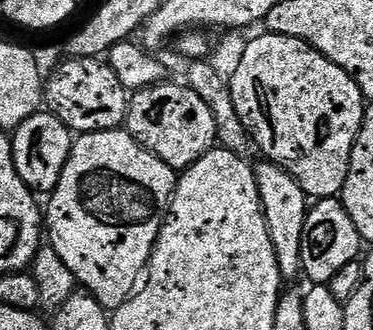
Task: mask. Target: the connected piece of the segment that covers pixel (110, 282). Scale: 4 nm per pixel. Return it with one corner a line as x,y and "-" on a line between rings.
122,128
84,133
74,138
71,158
65,163
65,171
61,171
61,179
50,194
51,202
45,205
45,225
49,230
50,248
65,259
65,267
73,271
76,282
95,296
104,309
120,309
136,292
151,260
155,240
163,230
176,184
176,170
170,169
144,145
138,145

